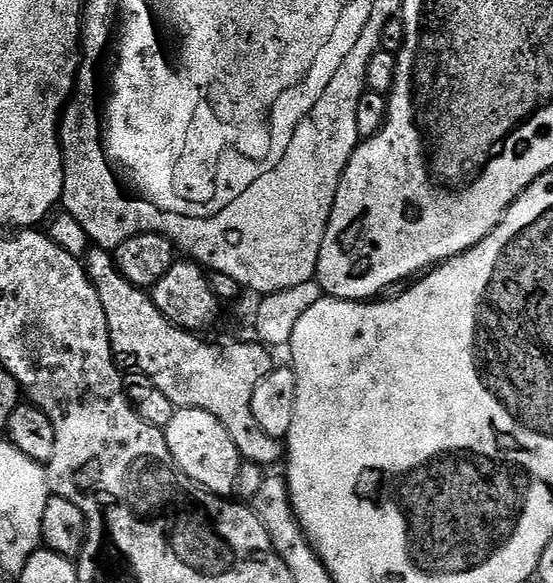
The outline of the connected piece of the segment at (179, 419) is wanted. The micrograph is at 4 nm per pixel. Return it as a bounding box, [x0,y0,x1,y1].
[164,408,240,498]

